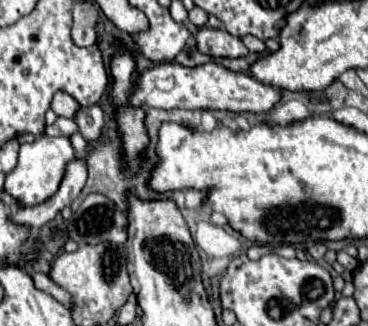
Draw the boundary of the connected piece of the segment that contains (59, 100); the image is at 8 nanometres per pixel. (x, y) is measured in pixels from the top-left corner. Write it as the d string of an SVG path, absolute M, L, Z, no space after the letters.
M56 93L52 99L52 109L56 115L60 117L68 117L74 119L74 113L78 113L78 109L82 109L78 105L78 101L74 101L74 97L70 97L68 93Z

